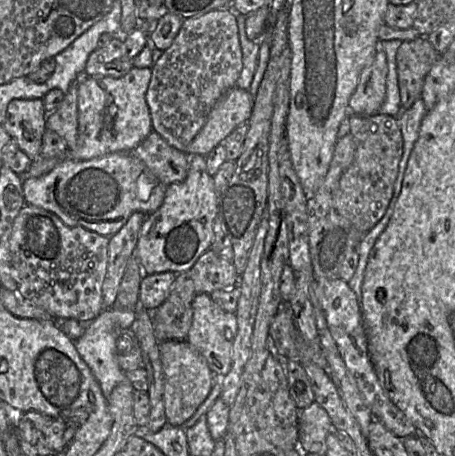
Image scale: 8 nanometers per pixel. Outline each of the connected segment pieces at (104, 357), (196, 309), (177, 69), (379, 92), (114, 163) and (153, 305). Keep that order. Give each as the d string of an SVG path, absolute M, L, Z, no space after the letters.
M117 305L104 309L98 317L86 325L84 334L75 342L81 358L91 369L108 399L114 388L126 378L126 373L118 363L117 342L124 330L131 329L135 320L135 310L119 308Z
M199 294L192 302L193 318L186 341L206 360L215 377L226 376L233 365L233 346L238 332L235 313L222 310L209 294Z
M231 8L183 20L172 45L152 66L146 102L153 130L169 145L184 152L203 128L215 103L236 86L242 68L237 14Z
M378 50L373 63L362 70L357 87L349 99L353 114L376 115L386 96L388 65L386 54Z
M115 152L89 160L63 158L49 173L23 178L26 204L59 217L69 227L81 226L111 237L134 212L150 215L163 204L167 186L131 152Z
M173 272L144 275L140 284L139 301L148 311L154 311L168 298L176 281Z

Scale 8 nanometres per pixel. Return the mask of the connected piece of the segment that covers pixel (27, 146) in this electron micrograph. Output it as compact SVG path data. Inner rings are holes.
M14 99L8 104L2 126L32 160L41 157L47 115L43 99Z

